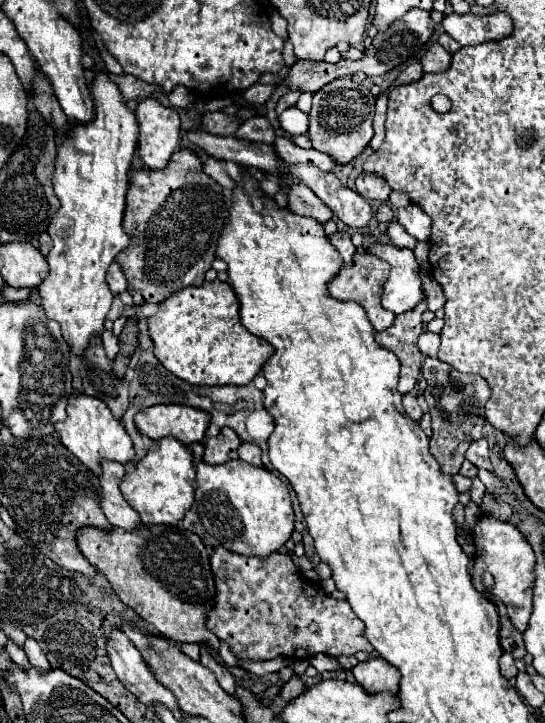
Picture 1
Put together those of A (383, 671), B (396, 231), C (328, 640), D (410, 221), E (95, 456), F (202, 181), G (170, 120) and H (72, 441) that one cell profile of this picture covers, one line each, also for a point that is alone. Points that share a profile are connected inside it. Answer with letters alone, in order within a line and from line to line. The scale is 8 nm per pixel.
A
B
C
D
E H
F
G

